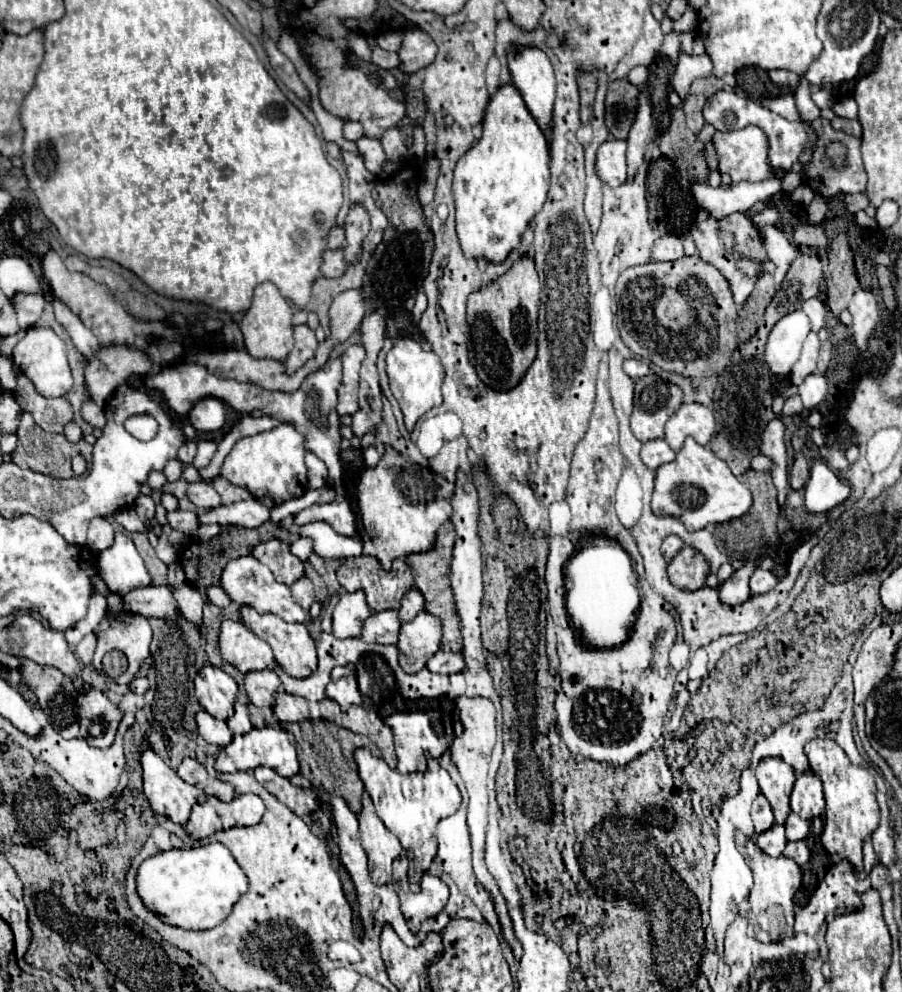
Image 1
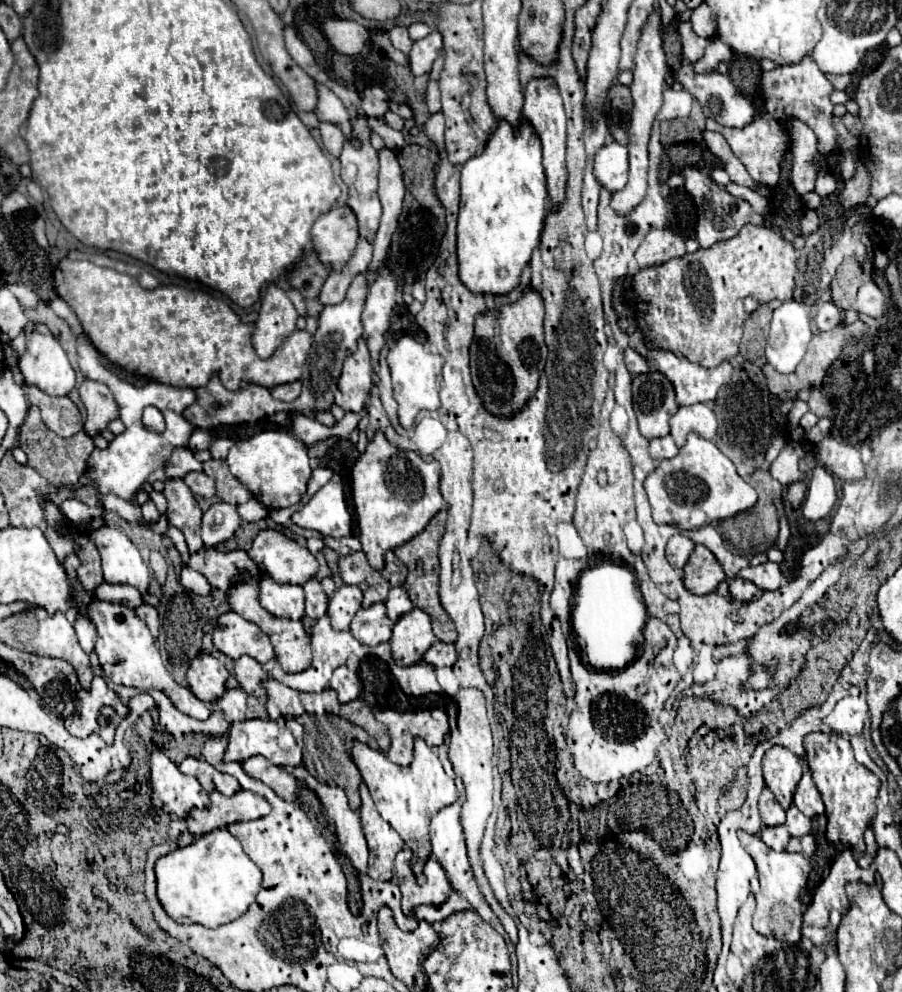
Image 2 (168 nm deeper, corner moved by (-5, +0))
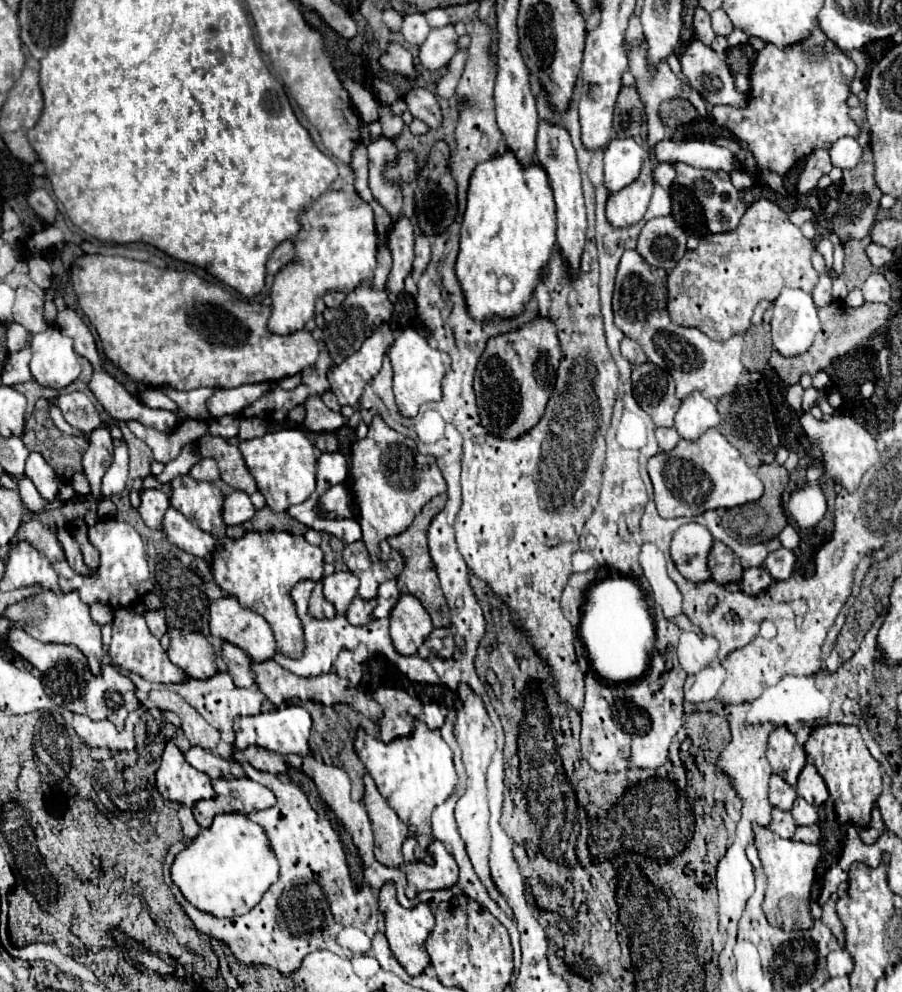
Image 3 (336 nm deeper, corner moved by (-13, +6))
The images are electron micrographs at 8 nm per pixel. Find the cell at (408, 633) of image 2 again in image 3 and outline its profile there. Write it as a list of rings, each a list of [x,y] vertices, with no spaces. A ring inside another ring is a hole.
[[[402,595],[390,613],[390,635],[402,655],[414,655],[432,633],[432,621],[416,597]]]

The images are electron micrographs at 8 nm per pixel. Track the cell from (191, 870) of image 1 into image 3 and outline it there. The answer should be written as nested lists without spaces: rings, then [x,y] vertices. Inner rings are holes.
[[[216,815],[212,825],[204,829],[184,851],[174,857],[172,881],[178,885],[186,901],[198,911],[218,919],[248,913],[258,905],[268,887],[278,879],[278,861],[262,833],[246,815]]]

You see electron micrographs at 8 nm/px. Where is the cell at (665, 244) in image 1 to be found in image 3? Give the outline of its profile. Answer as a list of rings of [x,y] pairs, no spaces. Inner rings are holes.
[[[656,217],[648,221],[638,237],[636,251],[658,269],[674,269],[674,265],[686,253],[686,233],[668,217]]]

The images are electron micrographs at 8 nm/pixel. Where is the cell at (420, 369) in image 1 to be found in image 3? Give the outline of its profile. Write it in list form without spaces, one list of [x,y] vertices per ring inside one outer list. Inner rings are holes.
[[[404,329],[394,345],[388,349],[388,357],[392,361],[394,369],[394,395],[396,395],[396,405],[404,417],[414,417],[420,409],[422,403],[428,401],[440,401],[442,391],[440,391],[440,381],[450,365],[450,357],[438,349],[432,349],[428,341],[418,335],[414,329]]]

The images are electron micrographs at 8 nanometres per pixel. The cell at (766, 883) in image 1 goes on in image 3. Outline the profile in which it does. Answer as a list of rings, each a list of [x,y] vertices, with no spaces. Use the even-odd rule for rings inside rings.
[[[754,825],[754,833],[756,833],[756,847],[767,881],[766,899],[762,903],[762,909],[766,913],[768,923],[784,931],[810,929],[812,925],[810,887],[814,882],[816,865],[820,859],[820,847],[798,843],[792,839],[780,839],[768,827],[760,827],[760,825]]]

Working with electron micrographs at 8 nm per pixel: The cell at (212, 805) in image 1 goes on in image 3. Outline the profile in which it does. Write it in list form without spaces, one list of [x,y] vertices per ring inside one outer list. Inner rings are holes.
[[[244,777],[244,779],[218,779],[212,781],[216,797],[208,801],[198,801],[194,805],[194,817],[200,827],[210,827],[212,819],[220,813],[242,813],[250,815],[252,811],[268,809],[276,803],[274,793]]]

